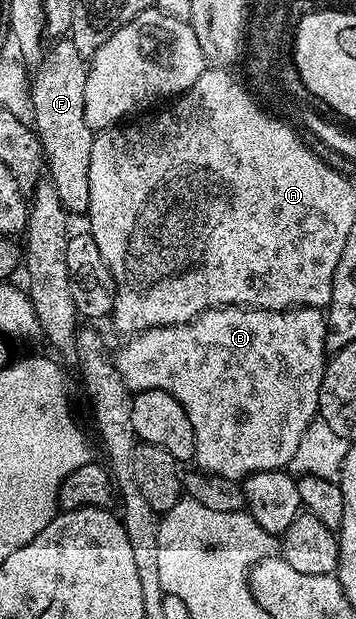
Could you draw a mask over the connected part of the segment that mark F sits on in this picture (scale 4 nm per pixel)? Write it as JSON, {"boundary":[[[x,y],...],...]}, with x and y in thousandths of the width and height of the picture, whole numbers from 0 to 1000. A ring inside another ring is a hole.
{"boundary":[[[163,63],[152,74],[118,92],[107,113],[93,113],[81,132],[90,160],[90,207],[107,216],[118,242],[129,252],[126,271],[135,292],[157,302],[169,328],[188,346],[253,342],[253,310],[247,309],[247,270],[258,263],[258,231],[267,210],[256,208],[236,186],[236,134],[242,132],[244,94],[213,82],[191,63]]]}

